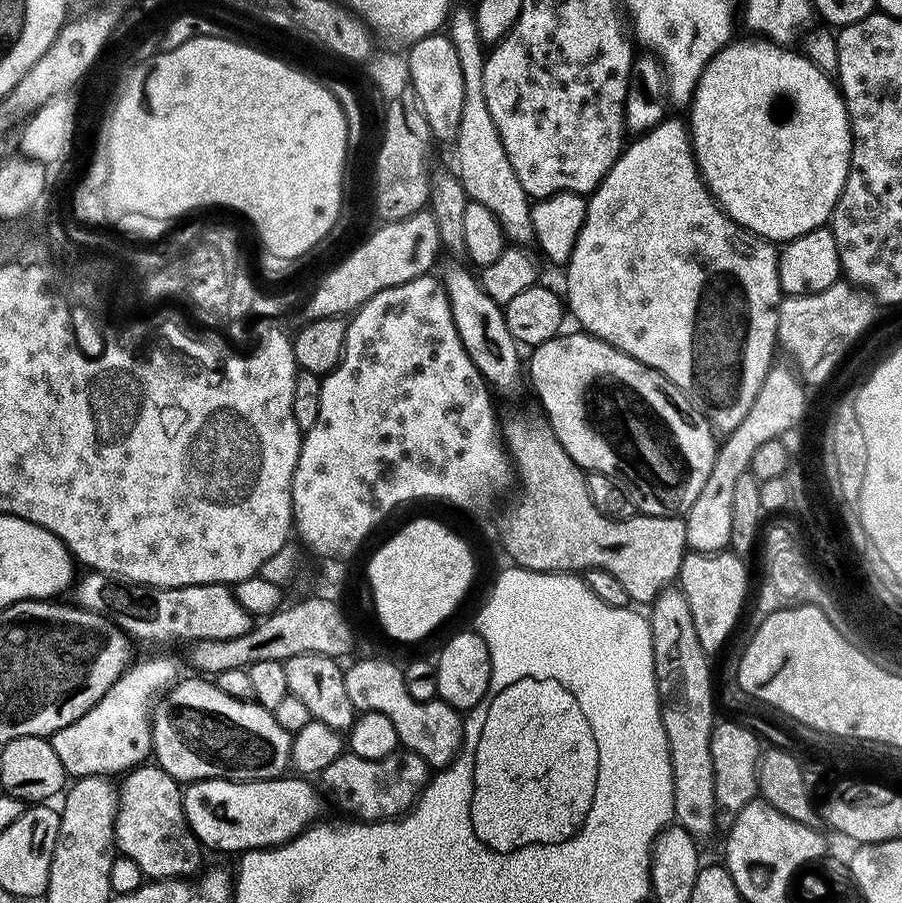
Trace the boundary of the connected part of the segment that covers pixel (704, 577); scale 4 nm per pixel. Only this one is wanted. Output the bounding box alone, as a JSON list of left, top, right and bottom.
[678,551,749,654]

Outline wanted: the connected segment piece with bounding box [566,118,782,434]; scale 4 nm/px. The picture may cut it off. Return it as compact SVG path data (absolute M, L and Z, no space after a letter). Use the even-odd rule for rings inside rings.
M665 118L656 127L647 129L641 136L644 136L641 140L634 141L629 148L627 145L621 151L619 158L613 162L611 170L605 174L595 192L587 197L588 213L578 234L578 242L566 265L566 289L568 288L566 304L571 315L572 312L576 315L576 320L580 323L577 325L589 336L597 336L607 344L622 350L627 356L633 356L638 362L661 372L675 388L690 394L691 399L699 405L717 433L727 434L736 429L738 422L742 422L746 414L750 414L750 406L754 406L754 398L758 398L758 390L769 368L774 364L772 351L777 351L778 348L776 307L782 299L778 260L775 255L768 256L765 260L744 260L748 248L742 241L736 240L736 232L738 233L736 221L731 220L727 212L716 203L708 185L704 182L704 177L696 163L694 149L690 143L690 132L685 121L683 124L680 120ZM695 336L696 352L702 359L708 360L708 364L696 364L695 358L692 357L692 339Z

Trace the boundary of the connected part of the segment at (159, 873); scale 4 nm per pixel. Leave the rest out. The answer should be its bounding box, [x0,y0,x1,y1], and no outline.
[115,762,202,880]

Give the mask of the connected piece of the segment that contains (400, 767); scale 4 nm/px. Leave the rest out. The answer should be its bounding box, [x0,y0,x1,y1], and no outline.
[318,750,430,822]

